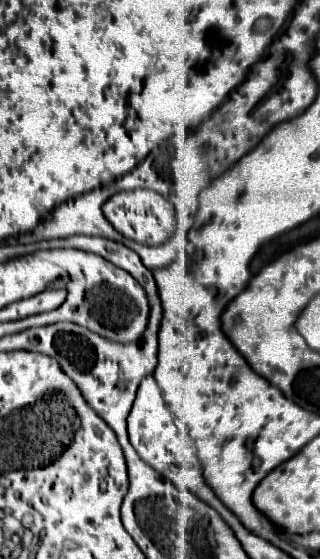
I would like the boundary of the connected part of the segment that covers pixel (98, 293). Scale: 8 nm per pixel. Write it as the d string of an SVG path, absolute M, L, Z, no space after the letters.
M78 249L54 251L60 263L54 265L54 285L64 285L68 291L68 303L60 307L62 315L84 317L84 325L116 343L136 343L148 325L148 297L144 287L124 269L114 263Z

